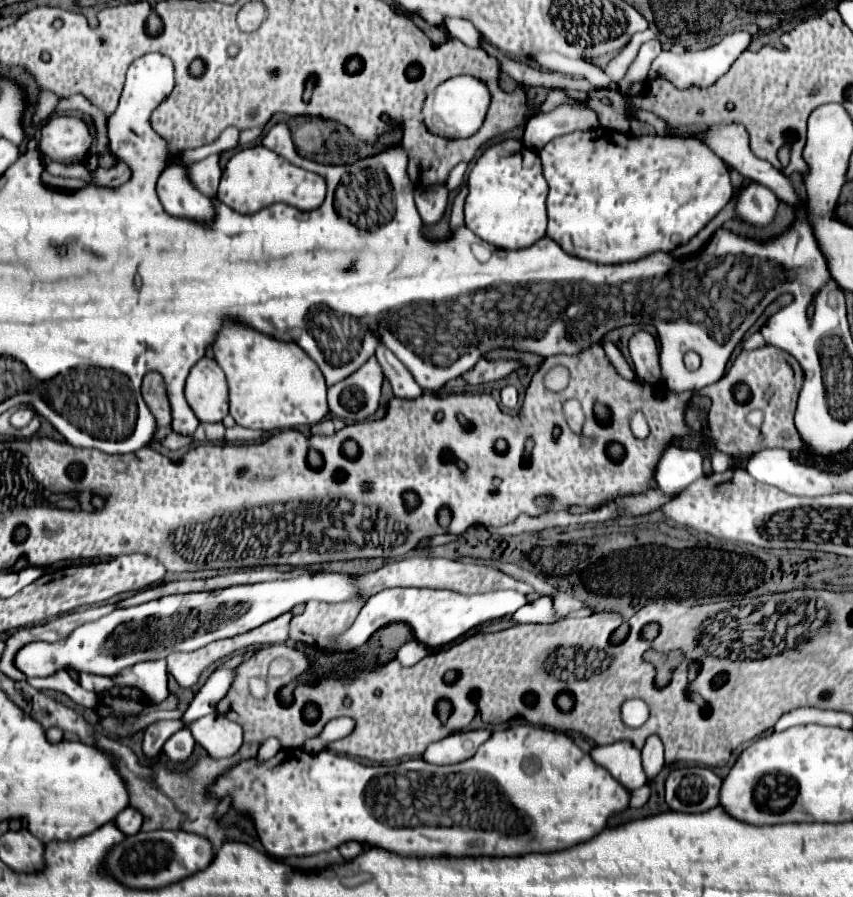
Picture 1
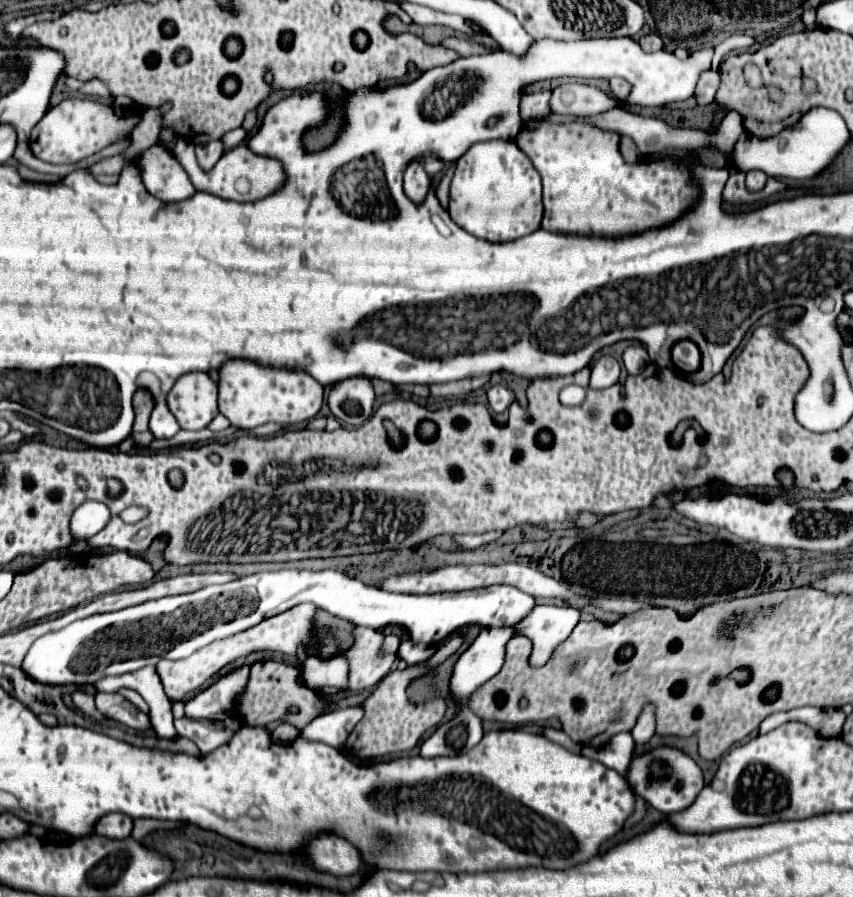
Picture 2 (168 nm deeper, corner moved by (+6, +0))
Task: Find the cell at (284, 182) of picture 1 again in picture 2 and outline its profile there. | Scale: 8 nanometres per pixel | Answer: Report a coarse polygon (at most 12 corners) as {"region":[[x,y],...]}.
{"region":[[193,143],[175,157],[197,191],[251,203],[287,181],[281,161],[245,143],[225,151],[211,171]]}

